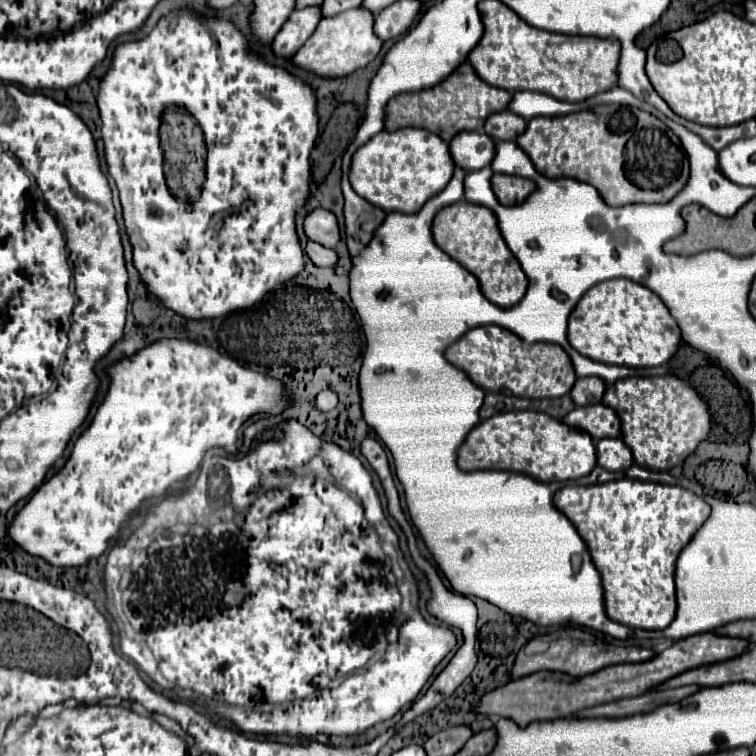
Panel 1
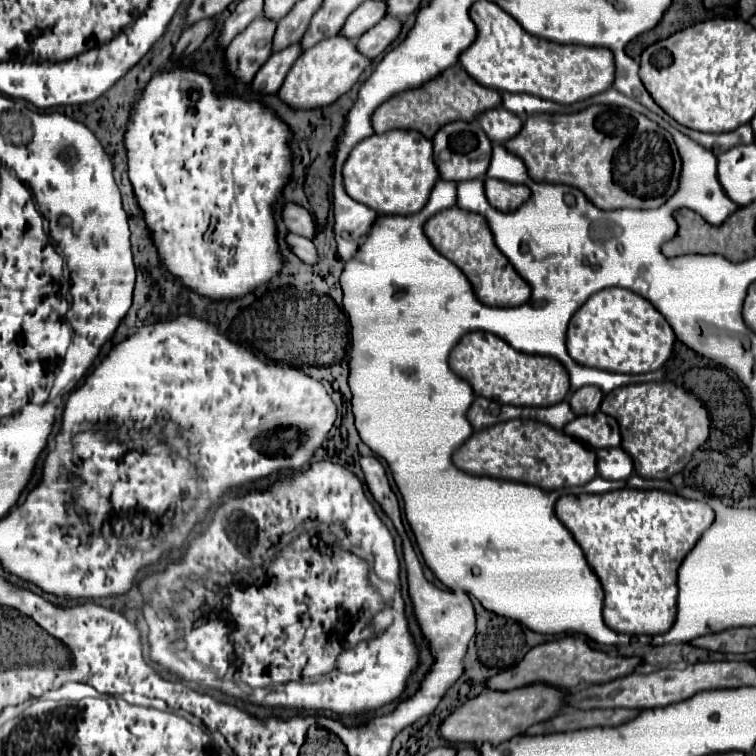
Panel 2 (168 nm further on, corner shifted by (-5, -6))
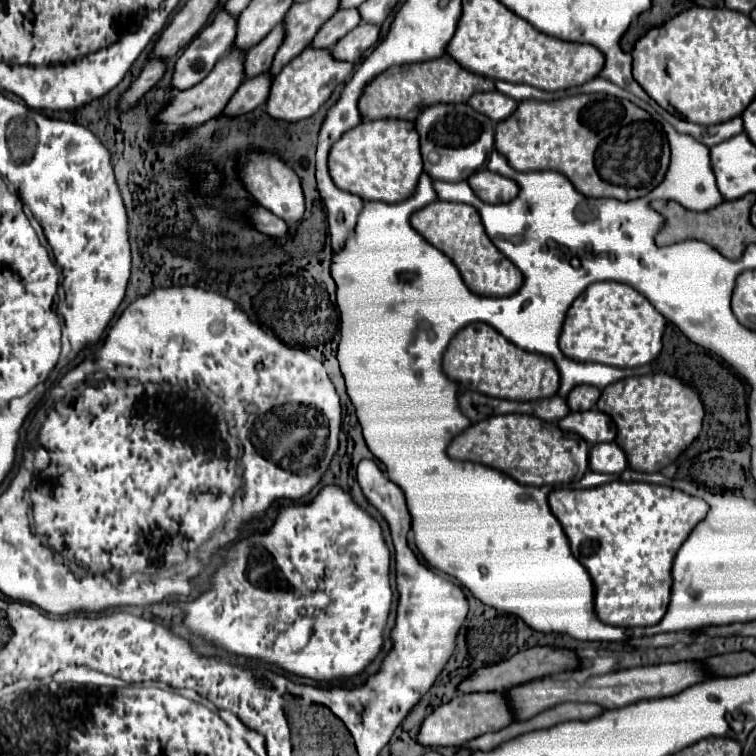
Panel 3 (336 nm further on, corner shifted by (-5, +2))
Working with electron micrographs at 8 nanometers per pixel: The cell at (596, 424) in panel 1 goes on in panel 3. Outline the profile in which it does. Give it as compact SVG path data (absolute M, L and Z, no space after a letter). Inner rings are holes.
M595 408L587 412L571 412L569 416L559 420L559 428L583 436L583 440L587 440L589 444L613 442L617 434L613 420Z

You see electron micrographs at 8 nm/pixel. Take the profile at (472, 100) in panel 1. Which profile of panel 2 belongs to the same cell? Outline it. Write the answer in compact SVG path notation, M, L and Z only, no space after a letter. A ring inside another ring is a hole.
M455 64L455 66L447 68L447 72L443 72L435 80L423 84L421 88L397 94L397 96L389 98L387 102L383 102L373 112L373 130L377 134L389 132L389 130L399 130L399 128L417 130L431 140L437 134L437 130L441 130L445 124L455 122L455 120L473 122L479 114L493 110L493 108L499 108L501 102L503 100L501 100L501 94L497 90L491 90L491 88L477 84L463 70L461 64Z

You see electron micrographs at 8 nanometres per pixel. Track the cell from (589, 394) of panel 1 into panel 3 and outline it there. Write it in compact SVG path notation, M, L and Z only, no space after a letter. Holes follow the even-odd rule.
M575 386L569 396L567 396L567 404L573 412L583 412L583 410L591 410L597 400L599 400L601 392L595 386Z

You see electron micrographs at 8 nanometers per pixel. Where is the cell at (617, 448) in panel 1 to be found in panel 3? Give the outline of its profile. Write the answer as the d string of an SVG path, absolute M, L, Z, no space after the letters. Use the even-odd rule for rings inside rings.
M593 444L589 450L589 468L603 474L621 474L627 468L625 452L615 444Z

